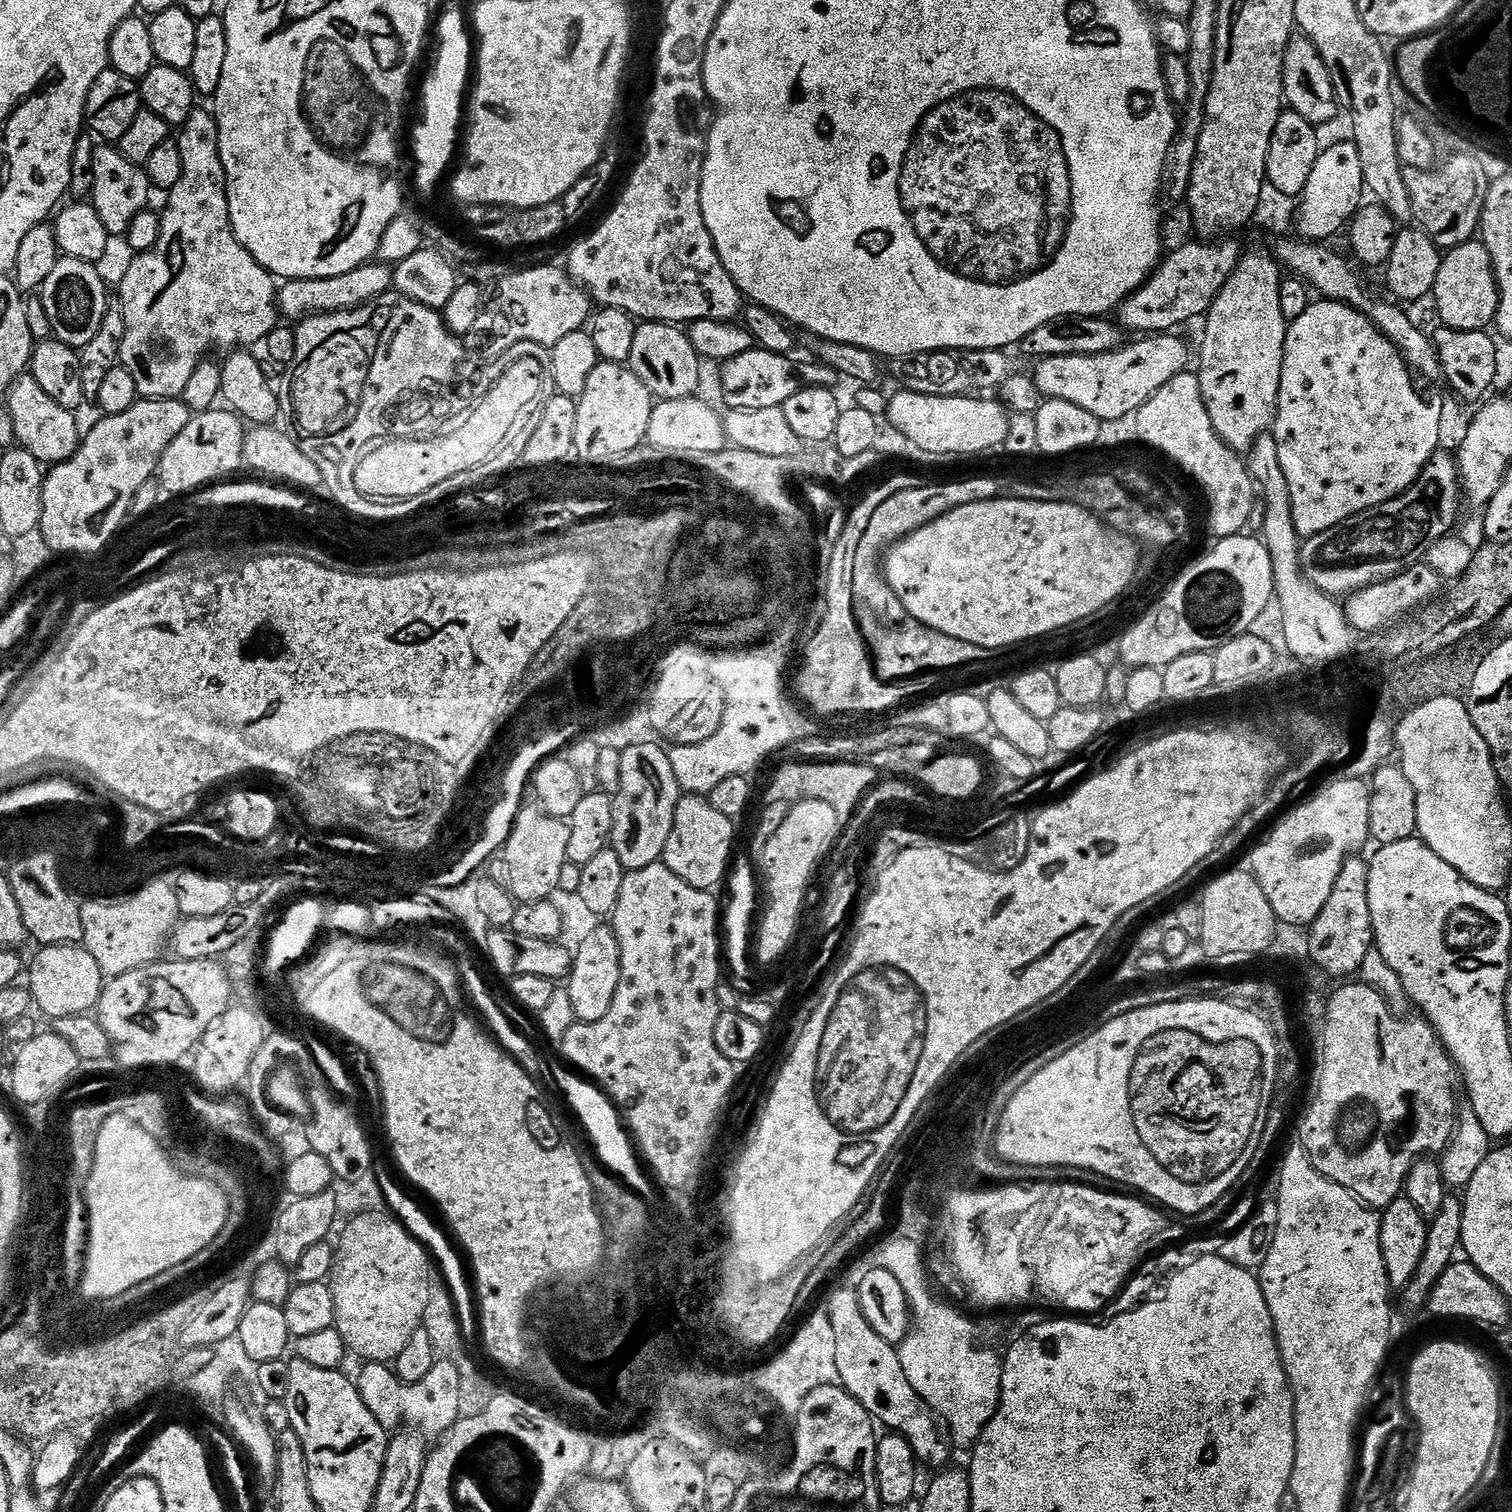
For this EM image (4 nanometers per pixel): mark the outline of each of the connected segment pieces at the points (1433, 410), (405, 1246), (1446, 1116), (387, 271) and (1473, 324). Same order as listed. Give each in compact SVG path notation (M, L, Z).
M1320 298L1317 301L1317 304L1316 301L1309 303L1306 314L1302 314L1302 318L1293 320L1288 325L1276 418L1270 429L1270 435L1278 442L1278 462L1290 486L1290 506L1294 510L1294 526L1301 538L1322 534L1322 530L1330 530L1330 526L1338 526L1346 522L1346 518L1354 518L1354 514L1362 514L1374 506L1382 506L1390 502L1395 496L1401 496L1420 477L1432 455L1441 447L1440 423L1444 420L1444 412L1438 405L1423 400L1416 393L1416 388L1412 385L1413 373L1400 356L1400 351L1372 325L1368 317L1361 314L1358 309L1351 308L1348 304L1339 304L1336 300Z
M387 1211L364 1212L343 1225L344 1233L336 1240L330 1283L336 1307L338 1334L346 1342L349 1352L360 1354L374 1364L395 1362L409 1345L414 1332L422 1326L430 1286L434 1279L430 1252L404 1227L395 1215Z
M1344 982L1336 993L1329 995L1328 1009L1326 1010L1326 1022L1322 1026L1322 1041L1324 1045L1320 1048L1320 1069L1316 1072L1316 1093L1312 1096L1312 1105L1308 1108L1308 1117L1304 1120L1303 1147L1308 1149L1308 1157L1312 1159L1312 1165L1318 1169L1326 1178L1338 1182L1346 1190L1358 1197L1360 1201L1367 1204L1373 1210L1389 1208L1395 1200L1401 1199L1404 1183L1417 1160L1435 1157L1443 1153L1456 1129L1456 1117L1458 1115L1458 1103L1456 1104L1456 1088L1458 1092L1458 1069L1452 1062L1452 1057L1444 1049L1444 1043L1440 1035L1432 1029L1432 1025L1424 1019L1423 1015L1397 1014L1370 986L1359 982Z
M369 262L350 270L350 274L338 274L338 278L306 278L305 280L285 280L278 288L278 312L291 322L299 322L308 316L321 316L331 312L349 312L355 308L361 308L363 304L369 304L384 296L387 292L393 291L392 287L393 269L387 264Z
M1479 239L1459 244L1443 253L1438 282L1434 282L1431 299L1436 300L1439 323L1456 331L1485 331L1495 321L1500 287L1496 285L1496 273L1492 271L1492 259Z

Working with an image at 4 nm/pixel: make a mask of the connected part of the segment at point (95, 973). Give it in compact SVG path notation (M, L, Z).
M54 944L48 947L41 947L39 949L40 953L37 954L36 957L33 958L32 964L30 960L30 967L27 969L26 972L26 980L28 976L28 981L26 981L26 987L29 992L32 994L32 1002L33 1005L37 1009L40 1008L42 1011L45 1012L46 1015L49 1016L49 1021L55 1022L58 1018L70 1018L74 1014L88 1014L95 1009L97 1002L100 1000L100 995L102 994L102 990L104 989L104 985L106 983L106 977L102 969L98 966L98 962L94 962L94 954L90 954L83 946L77 946L75 944Z

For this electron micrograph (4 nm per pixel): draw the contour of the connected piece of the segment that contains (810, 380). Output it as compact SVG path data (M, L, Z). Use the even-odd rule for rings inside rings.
M753 346L746 354L738 354L738 358L725 362L719 372L720 384L724 387L724 400L728 403L727 407L738 411L765 410L770 407L783 408L786 398L794 398L794 394L798 390L806 390L807 388L835 389L836 383L841 383L842 378L830 366L819 362L807 364L804 360L792 361L792 359L791 355L774 354L765 348Z

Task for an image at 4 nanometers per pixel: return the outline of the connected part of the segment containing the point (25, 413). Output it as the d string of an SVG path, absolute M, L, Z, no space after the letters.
M31 374L18 377L8 392L6 409L13 419L16 444L25 448L42 466L61 464L80 448L82 428L76 425L77 413L66 410L50 398Z

